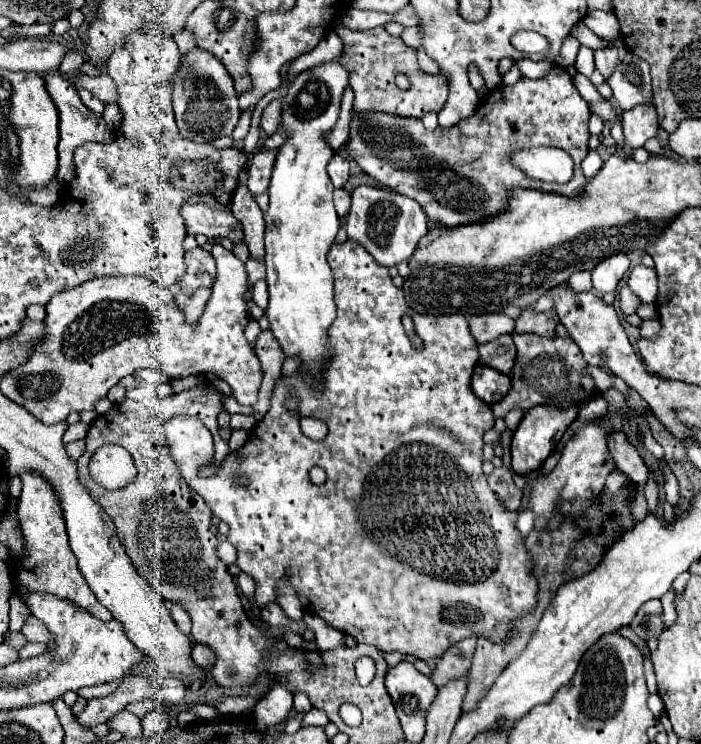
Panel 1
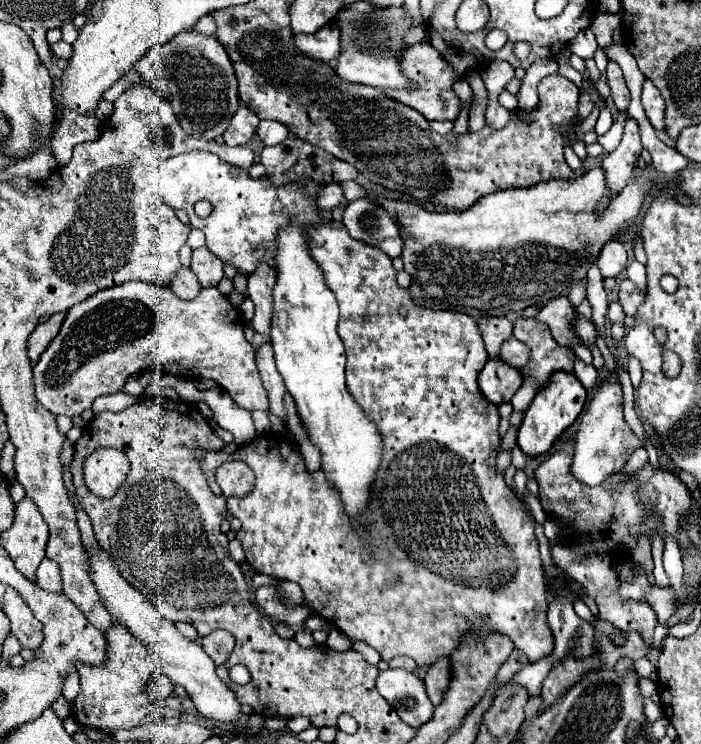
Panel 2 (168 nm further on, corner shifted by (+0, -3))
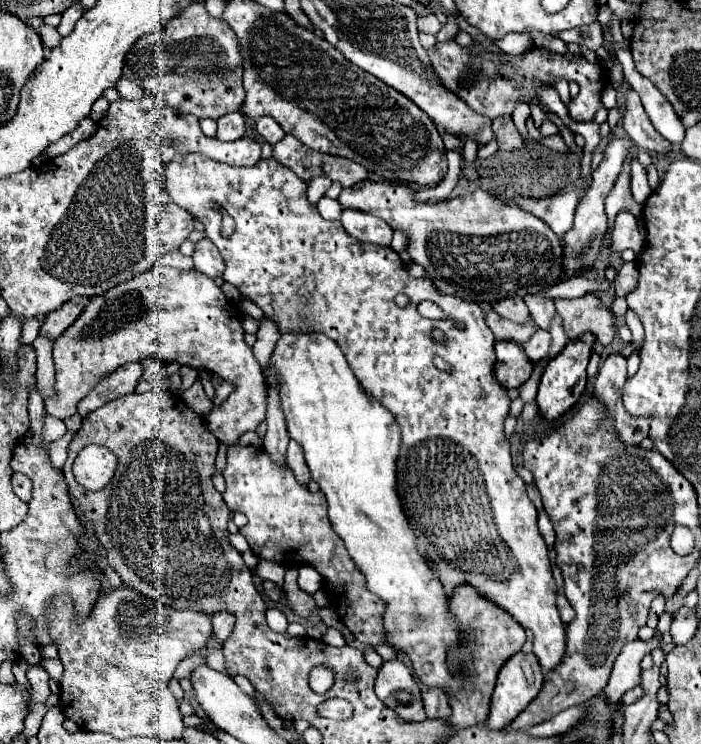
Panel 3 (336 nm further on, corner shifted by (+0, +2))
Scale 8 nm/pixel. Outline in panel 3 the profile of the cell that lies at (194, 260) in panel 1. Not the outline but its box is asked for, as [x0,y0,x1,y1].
[192,237,224,279]

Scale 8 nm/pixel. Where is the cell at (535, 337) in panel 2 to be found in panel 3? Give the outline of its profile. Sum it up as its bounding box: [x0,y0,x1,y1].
[492,299,534,323]

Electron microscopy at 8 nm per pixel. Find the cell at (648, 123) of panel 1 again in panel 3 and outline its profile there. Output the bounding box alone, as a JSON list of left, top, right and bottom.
[564,135,632,275]

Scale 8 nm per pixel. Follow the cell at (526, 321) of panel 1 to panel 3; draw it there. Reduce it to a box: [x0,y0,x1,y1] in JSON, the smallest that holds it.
[554,293,614,345]

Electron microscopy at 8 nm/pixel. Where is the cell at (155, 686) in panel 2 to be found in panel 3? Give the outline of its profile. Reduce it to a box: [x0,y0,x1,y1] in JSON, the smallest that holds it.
[174,653,206,679]

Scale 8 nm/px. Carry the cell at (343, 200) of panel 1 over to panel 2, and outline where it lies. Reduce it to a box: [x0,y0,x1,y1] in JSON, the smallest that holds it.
[316,182,344,210]

